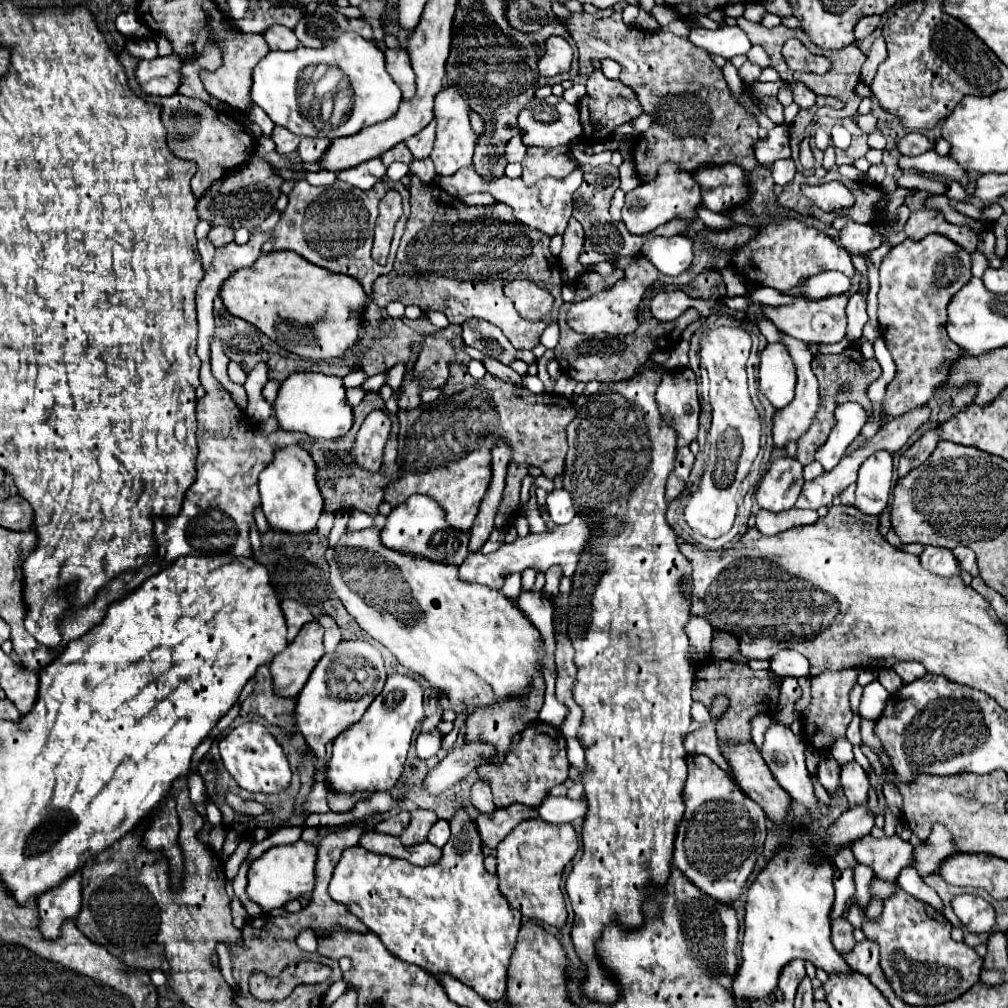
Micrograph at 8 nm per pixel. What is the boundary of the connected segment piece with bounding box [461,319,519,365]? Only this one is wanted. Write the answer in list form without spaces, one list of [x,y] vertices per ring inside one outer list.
[[[469,319],[461,325],[461,329],[461,337],[467,347],[475,347],[487,357],[497,359],[505,365],[511,365],[517,359],[519,351],[511,345],[511,341],[497,325],[483,319]]]

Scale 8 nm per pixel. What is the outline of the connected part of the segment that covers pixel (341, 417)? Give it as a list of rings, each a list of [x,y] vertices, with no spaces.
[[[291,373],[281,383],[273,409],[283,431],[299,431],[307,433],[309,437],[335,439],[345,435],[353,425],[353,413],[345,401],[343,381],[339,377],[329,377],[323,373]]]

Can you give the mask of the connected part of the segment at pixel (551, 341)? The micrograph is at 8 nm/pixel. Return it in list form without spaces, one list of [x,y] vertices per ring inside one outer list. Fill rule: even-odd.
[[[552,322],[540,337],[540,343],[547,349],[554,349],[557,346],[560,329],[557,323]]]

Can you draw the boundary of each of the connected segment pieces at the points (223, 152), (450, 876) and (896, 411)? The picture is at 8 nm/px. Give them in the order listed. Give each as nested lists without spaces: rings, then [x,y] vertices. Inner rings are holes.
[[[129,81],[129,87],[135,95],[145,99],[147,103],[157,103],[161,107],[161,121],[167,129],[169,151],[181,159],[189,159],[197,163],[197,173],[191,179],[191,189],[195,197],[201,197],[215,179],[223,177],[225,173],[249,161],[255,147],[255,139],[247,133],[245,125],[239,119],[219,113],[211,105],[205,105],[205,101],[197,101],[193,97],[183,97],[179,93],[171,97],[153,97],[143,93],[137,81]],[[183,133],[191,133],[191,135],[183,139]]]
[[[459,807],[453,817],[449,819],[449,825],[451,825],[451,837],[447,841],[447,845],[443,847],[443,855],[437,863],[433,865],[427,865],[427,867],[419,867],[419,865],[413,865],[405,859],[395,859],[395,857],[389,857],[389,855],[377,855],[377,853],[371,853],[367,849],[363,849],[361,845],[355,845],[355,847],[349,847],[343,851],[341,855],[341,861],[337,863],[335,867],[335,873],[333,873],[333,881],[331,881],[331,887],[333,887],[333,899],[343,903],[355,917],[359,917],[369,931],[373,931],[375,935],[381,937],[381,941],[385,943],[385,947],[395,955],[395,957],[401,957],[403,961],[407,963],[415,963],[419,967],[423,967],[425,971],[429,973],[451,973],[453,977],[457,977],[461,983],[469,985],[473,991],[477,991],[485,1001],[499,1001],[503,995],[505,995],[505,983],[507,983],[507,965],[509,965],[509,957],[513,953],[513,947],[515,947],[515,937],[519,933],[519,927],[521,927],[521,915],[515,911],[509,911],[509,905],[505,903],[505,897],[499,893],[497,889],[497,875],[495,873],[489,873],[483,865],[483,853],[481,853],[481,837],[479,837],[479,829],[475,825],[475,821],[471,819],[469,815],[469,809],[467,807]]]
[[[937,233],[927,235],[919,241],[913,241],[907,237],[903,243],[895,245],[885,255],[881,269],[879,269],[879,277],[881,277],[881,287],[879,287],[881,335],[897,365],[897,375],[887,385],[887,395],[885,395],[885,403],[881,409],[885,409],[885,413],[889,413],[891,417],[901,417],[907,411],[925,405],[933,397],[935,387],[945,381],[949,363],[955,361],[963,353],[955,343],[951,343],[943,325],[947,321],[945,307],[949,299],[971,279],[971,253],[963,249],[961,245],[957,245],[955,241]]]

